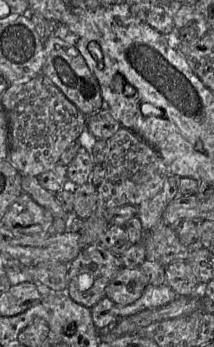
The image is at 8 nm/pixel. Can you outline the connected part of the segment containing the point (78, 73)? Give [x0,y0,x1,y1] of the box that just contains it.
[42,33,105,117]

